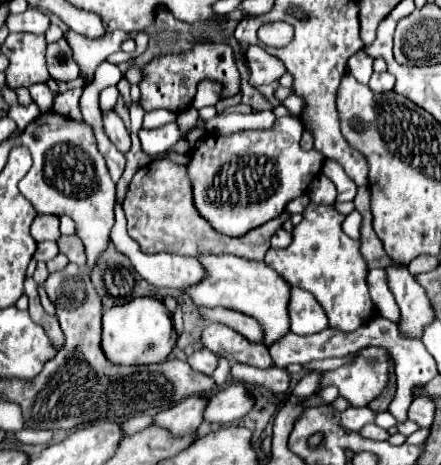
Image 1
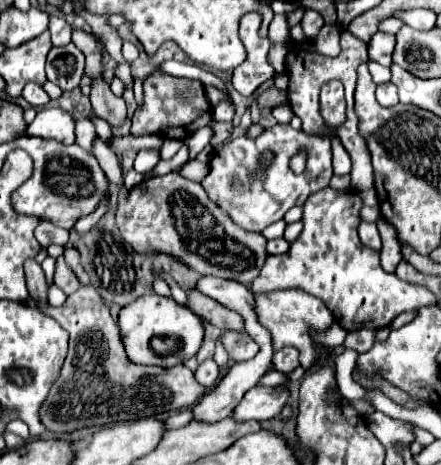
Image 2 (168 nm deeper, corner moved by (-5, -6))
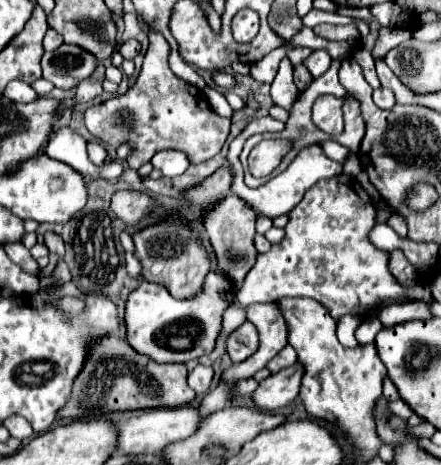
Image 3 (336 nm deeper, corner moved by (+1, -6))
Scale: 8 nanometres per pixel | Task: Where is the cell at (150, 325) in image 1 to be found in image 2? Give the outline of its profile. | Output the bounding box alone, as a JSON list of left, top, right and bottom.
[119,294,203,366]

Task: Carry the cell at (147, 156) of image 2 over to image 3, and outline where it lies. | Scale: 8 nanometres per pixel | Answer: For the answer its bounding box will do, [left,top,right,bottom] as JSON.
[47,128,123,180]

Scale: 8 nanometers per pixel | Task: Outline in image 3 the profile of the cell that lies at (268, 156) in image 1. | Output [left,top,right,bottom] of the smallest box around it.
[227,116,343,218]

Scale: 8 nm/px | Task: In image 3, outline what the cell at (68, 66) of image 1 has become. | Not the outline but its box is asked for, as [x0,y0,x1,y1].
[41,44,97,90]

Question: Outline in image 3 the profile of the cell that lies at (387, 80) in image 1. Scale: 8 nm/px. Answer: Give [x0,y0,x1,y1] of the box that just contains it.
[373,88,395,108]

